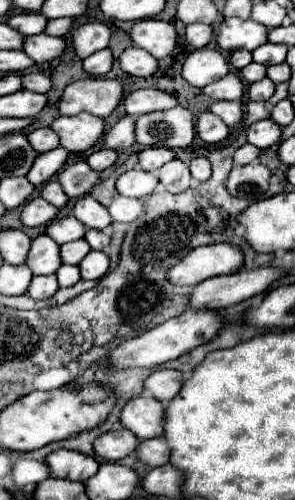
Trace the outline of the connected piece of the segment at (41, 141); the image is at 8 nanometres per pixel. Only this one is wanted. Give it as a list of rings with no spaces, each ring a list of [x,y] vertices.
[[[49,127],[47,129],[33,129],[29,135],[27,135],[31,147],[37,151],[37,153],[45,153],[45,151],[51,151],[55,147],[59,147],[59,139],[57,139],[57,133],[51,131]]]

